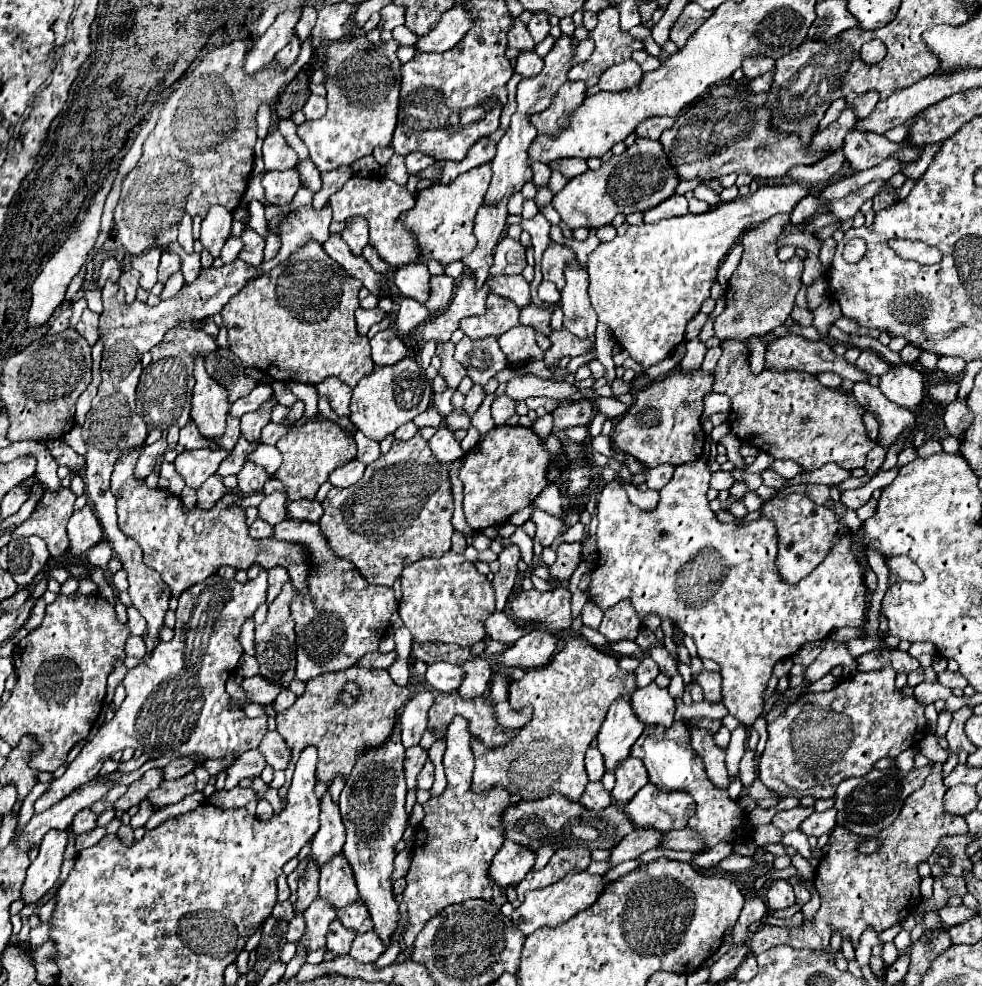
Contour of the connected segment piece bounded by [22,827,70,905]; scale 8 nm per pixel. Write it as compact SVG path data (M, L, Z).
M70 827L66 831L48 831L42 839L38 857L30 863L26 883L22 887L22 899L26 905L36 903L60 877L64 851L68 843Z

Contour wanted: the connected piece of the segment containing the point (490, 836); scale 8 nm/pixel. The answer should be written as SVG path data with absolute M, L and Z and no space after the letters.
M454 717L450 727L448 727L448 747L444 753L444 769L446 769L446 791L438 797L428 799L422 804L426 817L422 819L422 823L418 825L416 831L416 847L414 847L414 855L412 855L412 863L410 869L406 873L406 889L404 889L404 903L408 905L408 913L410 913L410 927L404 935L404 943L408 949L412 949L412 941L418 935L418 931L422 931L422 925L432 919L434 915L438 915L446 905L452 903L462 903L466 899L484 899L484 901L492 901L496 905L506 903L506 891L502 887L498 887L494 881L488 879L488 865L492 861L492 857L496 855L496 851L502 847L502 825L500 825L500 813L508 807L520 801L518 795L510 795L506 789L502 787L494 787L488 793L480 793L480 795L472 795L470 793L470 781L472 781L472 771L474 771L474 757L472 757L472 749L470 749L470 731L468 731L468 723L462 717Z

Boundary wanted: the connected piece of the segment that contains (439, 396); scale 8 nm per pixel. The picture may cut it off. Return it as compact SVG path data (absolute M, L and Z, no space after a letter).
M446 389L444 393L434 393L434 407L446 417L446 415L450 415L450 411L454 409L454 405L452 405L452 395L454 395L454 389Z

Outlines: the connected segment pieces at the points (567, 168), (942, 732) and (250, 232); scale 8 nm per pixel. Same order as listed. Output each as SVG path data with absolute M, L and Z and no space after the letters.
M558 159L558 163L550 163L550 169L558 169L568 179L572 179L574 175L580 175L580 173L588 171L584 159Z
M942 711L939 713L937 729L935 732L935 737L939 741L941 738L945 738L946 732L950 726L952 720L952 714L947 711Z
M244 227L244 231L242 231L240 239L242 239L244 247L242 247L242 251L240 251L240 255L238 255L238 257L240 257L242 261L246 261L246 263L250 263L250 265L258 267L258 265L262 263L264 239L262 239L254 229L250 229L250 227Z

